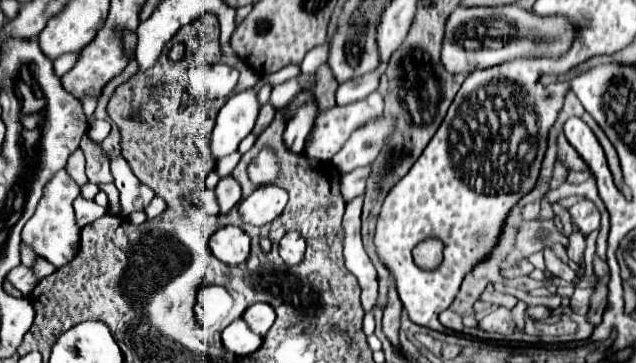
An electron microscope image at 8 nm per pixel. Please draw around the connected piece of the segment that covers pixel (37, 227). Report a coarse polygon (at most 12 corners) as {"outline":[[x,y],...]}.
{"outline":[[75,180],[47,182],[23,244],[55,268],[75,256]]}

